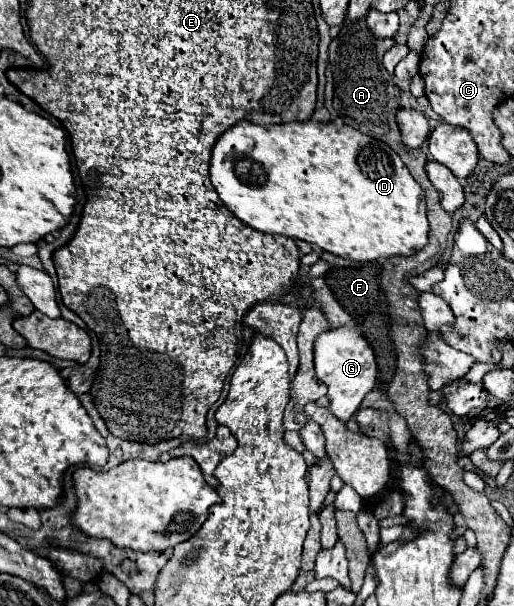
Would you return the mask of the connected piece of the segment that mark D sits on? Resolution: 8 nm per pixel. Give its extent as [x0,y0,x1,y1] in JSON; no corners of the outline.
[210,120,428,262]

